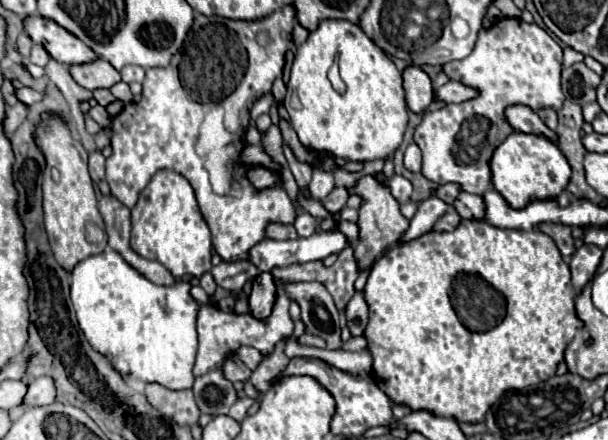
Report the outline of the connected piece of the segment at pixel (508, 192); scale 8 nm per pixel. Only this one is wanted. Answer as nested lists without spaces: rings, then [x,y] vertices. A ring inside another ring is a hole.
[[[512,132],[492,154],[490,160],[490,170],[492,170],[492,184],[494,188],[512,204],[512,208],[520,208],[520,204],[528,204],[528,200],[544,200],[544,196],[558,196],[568,180],[570,180],[570,164],[562,150],[558,148],[556,142],[552,142],[546,136],[540,134],[524,134],[524,132]]]

